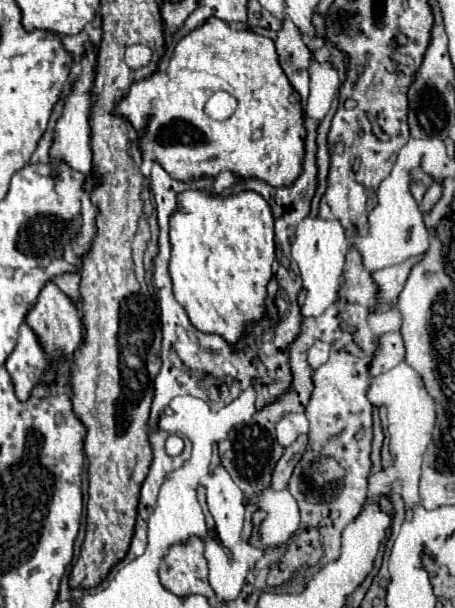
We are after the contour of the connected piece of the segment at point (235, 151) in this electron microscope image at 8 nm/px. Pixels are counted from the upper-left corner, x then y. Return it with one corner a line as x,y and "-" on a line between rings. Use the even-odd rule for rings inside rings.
207,19
199,29
181,39
167,71
157,71
155,75
133,83
129,95
119,103
117,113
129,119
135,129
145,127
147,123
147,133
141,137
143,157
159,161
173,179
185,183
201,177
217,177
219,173
229,171
241,179
253,177
271,187
289,187
303,173
307,131
301,97
281,69
275,43
269,37
235,29
221,19
-
215,91
227,91
239,103
235,115
225,121
215,121
205,113
205,103

